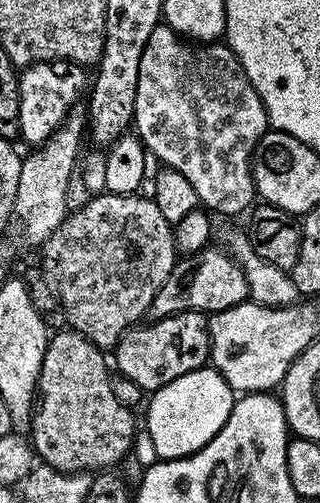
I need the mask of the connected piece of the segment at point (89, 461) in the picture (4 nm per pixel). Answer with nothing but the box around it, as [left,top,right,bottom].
[30,330,136,472]

